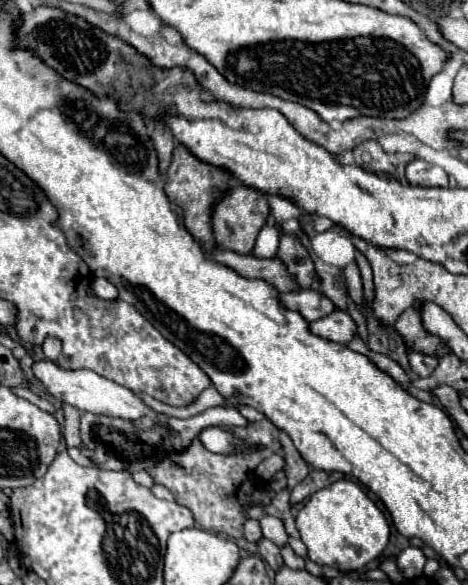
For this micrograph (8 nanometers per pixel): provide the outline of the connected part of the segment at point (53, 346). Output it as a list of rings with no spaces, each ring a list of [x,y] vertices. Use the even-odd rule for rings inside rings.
[[[47,337],[47,339],[45,339],[45,343],[43,343],[43,353],[45,353],[45,357],[47,357],[47,359],[55,361],[55,359],[57,359],[57,355],[61,353],[61,347],[63,347],[61,339],[57,339],[57,337]]]

